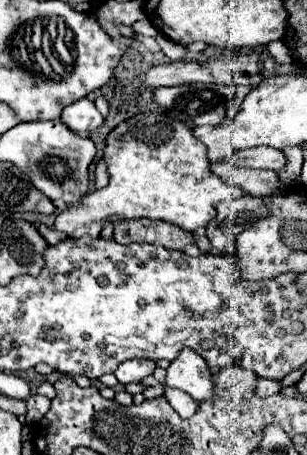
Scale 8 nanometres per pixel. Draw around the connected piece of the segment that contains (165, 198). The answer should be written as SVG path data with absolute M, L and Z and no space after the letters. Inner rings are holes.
M151 110L137 116L127 118L119 126L115 126L107 136L107 148L103 154L103 162L107 164L109 184L101 190L87 194L79 204L67 206L55 220L55 230L65 232L69 238L91 236L97 238L107 220L131 220L131 218L155 218L167 220L171 224L181 226L183 230L205 228L207 222L215 220L215 204L229 198L241 198L243 190L223 182L219 176L209 172L207 148L205 144L191 134L191 130L179 120L167 120L163 112Z

